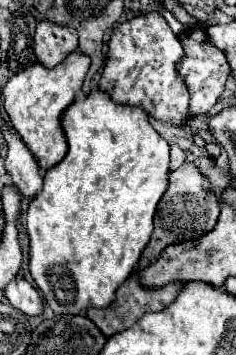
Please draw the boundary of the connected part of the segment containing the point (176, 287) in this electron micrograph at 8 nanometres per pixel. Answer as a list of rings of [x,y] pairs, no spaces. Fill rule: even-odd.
[[[128,278],[118,290],[110,306],[106,308],[88,308],[86,316],[102,330],[104,336],[114,336],[132,324],[136,324],[144,314],[158,312],[170,304],[180,292],[182,282],[168,284],[160,290],[142,288],[136,278]]]

